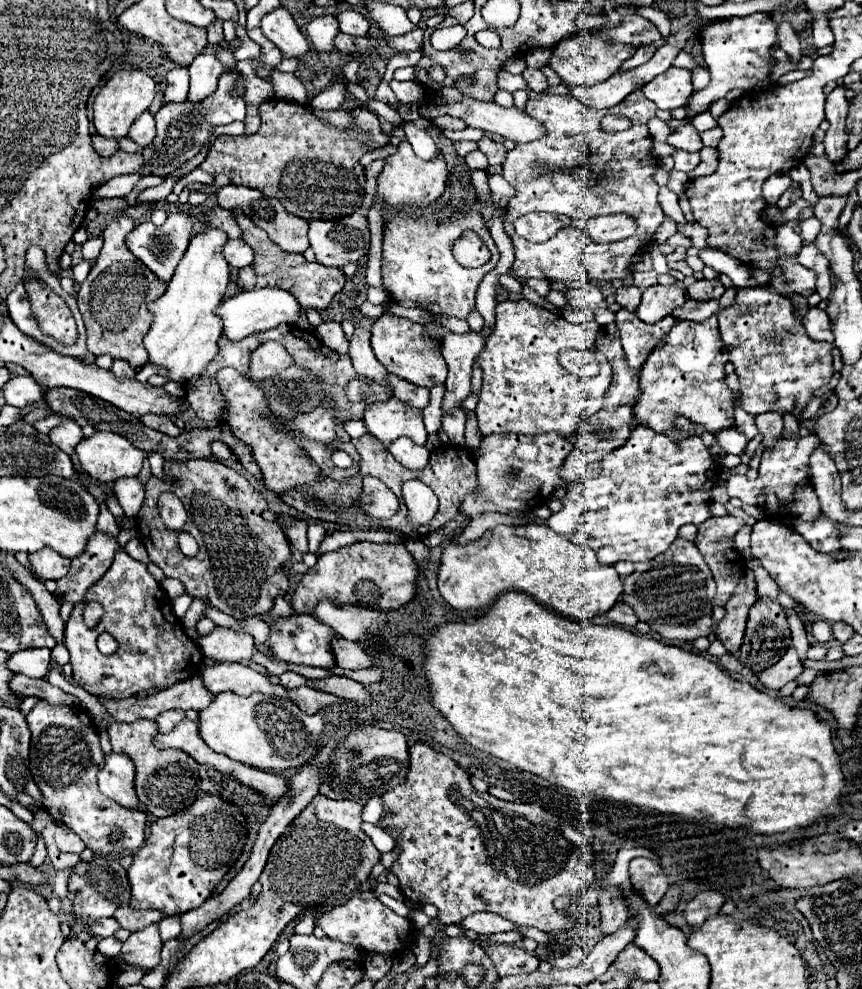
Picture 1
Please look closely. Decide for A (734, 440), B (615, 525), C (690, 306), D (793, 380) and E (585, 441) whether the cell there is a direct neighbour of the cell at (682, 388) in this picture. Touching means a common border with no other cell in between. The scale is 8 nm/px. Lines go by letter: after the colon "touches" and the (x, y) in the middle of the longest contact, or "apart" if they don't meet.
A: touches (724, 429)
B: touches (664, 433)
C: touches (696, 321)
D: touches (721, 338)
E: touches (636, 399)

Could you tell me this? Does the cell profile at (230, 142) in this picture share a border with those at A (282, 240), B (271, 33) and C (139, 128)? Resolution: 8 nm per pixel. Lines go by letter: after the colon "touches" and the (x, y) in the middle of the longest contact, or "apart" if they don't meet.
A: touches (273, 197)
B: apart
C: apart

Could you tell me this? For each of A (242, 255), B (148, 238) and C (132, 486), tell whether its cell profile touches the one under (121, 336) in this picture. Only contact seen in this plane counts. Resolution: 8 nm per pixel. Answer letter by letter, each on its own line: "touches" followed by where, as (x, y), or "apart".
A: apart
B: touches (140, 259)
C: apart

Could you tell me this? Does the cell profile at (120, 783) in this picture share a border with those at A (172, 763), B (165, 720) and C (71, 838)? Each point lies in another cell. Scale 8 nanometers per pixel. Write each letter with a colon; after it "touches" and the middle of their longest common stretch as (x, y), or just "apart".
A: touches (134, 773)
B: apart
C: apart

